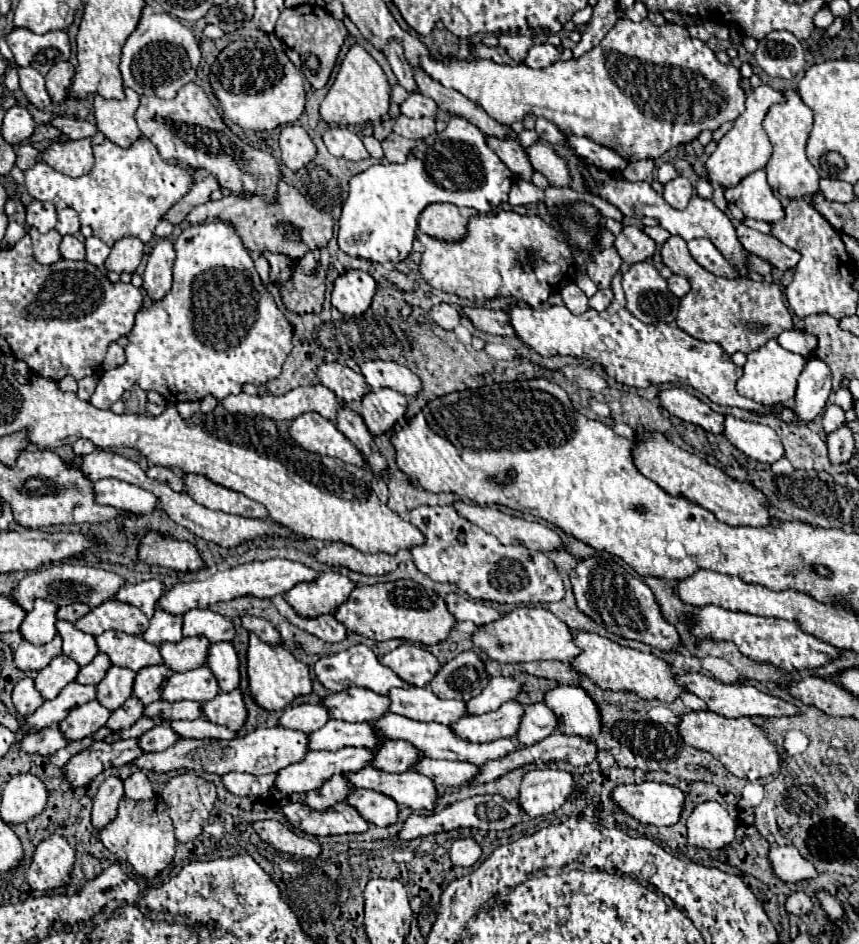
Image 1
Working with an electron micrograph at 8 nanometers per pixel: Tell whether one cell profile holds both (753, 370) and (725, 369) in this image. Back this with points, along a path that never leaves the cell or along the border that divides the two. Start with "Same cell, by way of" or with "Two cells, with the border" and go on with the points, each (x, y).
Two cells, with the border (742, 367), (743, 375), (736, 383), (737, 392), (741, 396), (745, 396), (745, 398), (754, 400), (757, 404), (776, 409)

